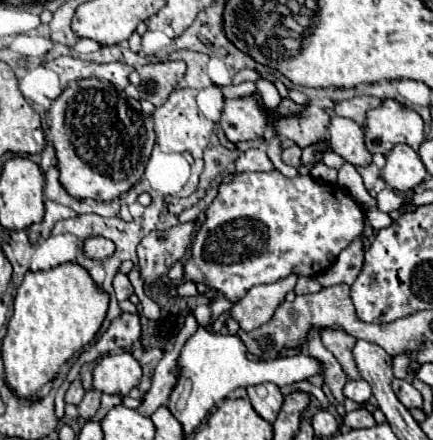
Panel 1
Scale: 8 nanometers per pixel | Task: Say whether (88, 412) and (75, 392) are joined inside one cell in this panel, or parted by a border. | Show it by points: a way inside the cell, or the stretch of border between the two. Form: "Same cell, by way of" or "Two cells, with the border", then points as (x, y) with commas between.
Two cells, with the border (77, 406), (83, 400), (86, 391)

